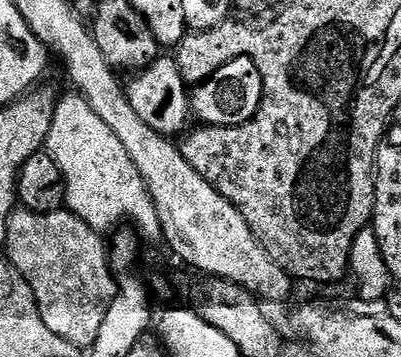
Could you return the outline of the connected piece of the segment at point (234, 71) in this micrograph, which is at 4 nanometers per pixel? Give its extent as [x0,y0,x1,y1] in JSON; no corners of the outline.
[125,56,263,138]

